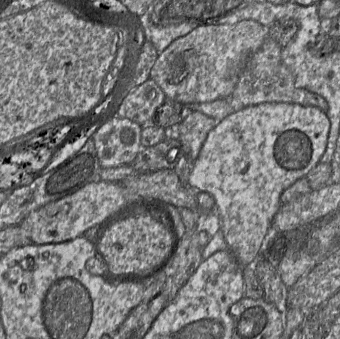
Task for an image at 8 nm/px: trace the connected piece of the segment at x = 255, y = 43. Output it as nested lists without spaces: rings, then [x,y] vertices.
[[[254,20],[198,26],[159,53],[150,78],[161,87],[167,98],[182,105],[228,97],[245,63],[261,47],[267,36],[269,27]]]

